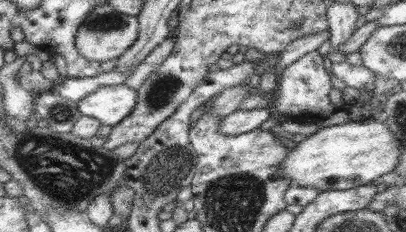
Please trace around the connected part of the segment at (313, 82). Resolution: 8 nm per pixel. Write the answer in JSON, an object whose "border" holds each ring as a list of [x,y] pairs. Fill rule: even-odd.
{"border":[[[317,51],[308,52],[303,56],[300,56],[295,62],[287,65],[282,71],[280,71],[280,79],[278,80],[279,89],[274,92],[274,98],[271,104],[275,107],[275,110],[279,113],[279,122],[282,121],[295,121],[300,122],[301,124],[305,124],[306,122],[310,122],[311,124],[315,124],[318,128],[323,128],[326,126],[333,126],[336,124],[346,123],[348,120],[348,105],[346,105],[343,100],[340,101],[342,103],[341,107],[335,107],[331,105],[329,101],[328,94],[329,90],[331,90],[331,74],[327,67],[327,60],[324,56],[319,55]]]}

